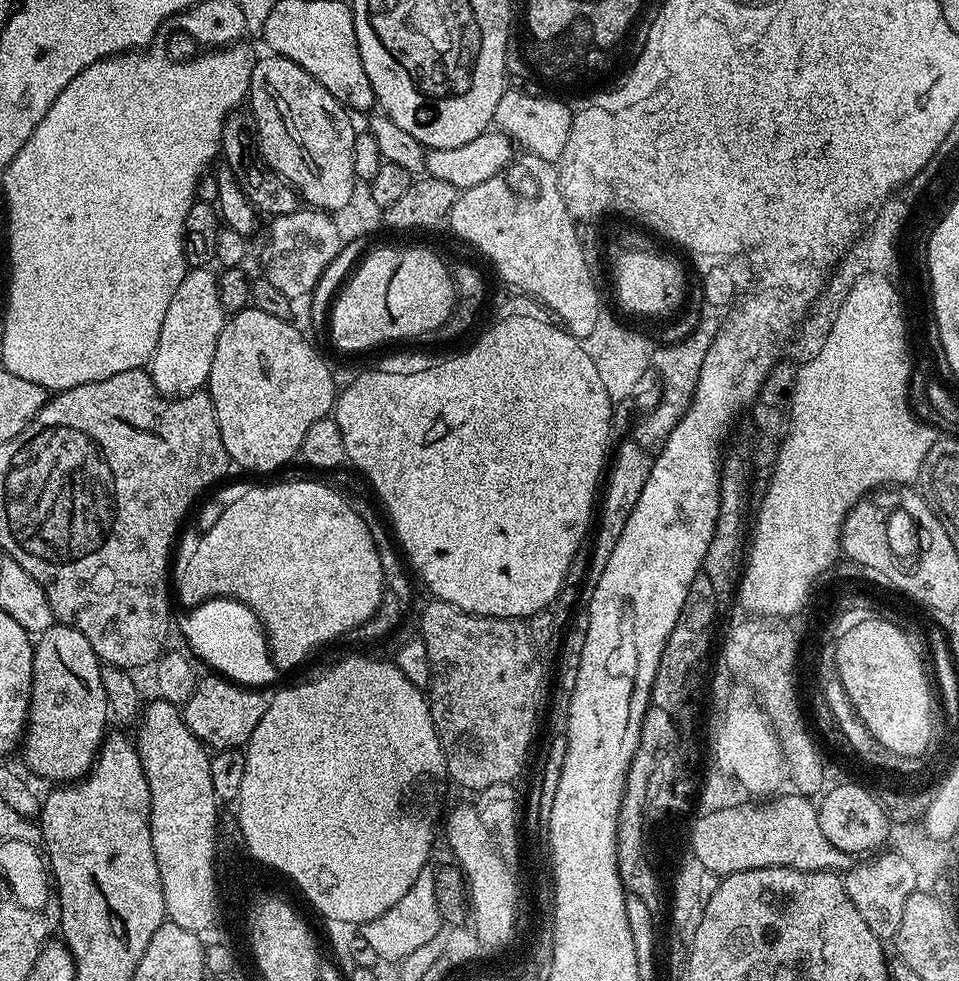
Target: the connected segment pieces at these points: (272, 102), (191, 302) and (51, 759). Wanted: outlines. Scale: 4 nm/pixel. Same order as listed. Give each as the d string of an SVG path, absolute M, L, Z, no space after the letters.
M267 54L259 57L252 71L250 89L250 115L254 121L254 139L258 145L261 160L298 193L305 205L321 209L325 205L335 207L343 204L351 192L352 165L354 164L354 142L358 131L352 125L353 113L322 86L298 62L290 62L290 58Z
M189 267L188 273L182 278L178 290L166 309L166 318L162 318L162 334L158 334L156 353L150 361L150 371L154 386L160 393L169 398L189 396L201 391L208 383L210 366L214 362L214 346L218 346L218 334L222 334L226 313L222 302L218 298L220 285L217 273L211 267Z
M53 623L51 628L39 633L34 644L34 674L32 675L32 697L28 707L28 727L22 741L24 764L32 772L45 776L52 782L75 782L83 780L92 770L92 763L104 743L109 727L110 709L108 695L102 690L102 661L94 654L94 646L86 642L82 634L71 624Z

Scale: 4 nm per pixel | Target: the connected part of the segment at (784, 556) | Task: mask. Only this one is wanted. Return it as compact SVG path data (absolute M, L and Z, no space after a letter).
M882 280L858 282L844 313L839 313L841 296L814 294L812 300L804 304L804 312L788 327L788 336L784 336L780 348L774 348L776 355L789 356L827 345L825 354L810 362L808 368L794 372L796 397L792 400L792 410L790 406L790 420L796 425L788 437L785 435L779 441L776 469L767 481L772 492L768 504L764 504L764 512L760 512L756 552L752 552L752 560L743 565L740 577L739 603L764 608L764 612L792 612L792 608L804 600L808 580L832 560L840 516L869 492L885 486L907 485L908 476L914 474L914 466L919 465L922 456L930 454L930 446L938 439L935 428L918 422L904 408L904 334L907 328L896 328L894 287Z

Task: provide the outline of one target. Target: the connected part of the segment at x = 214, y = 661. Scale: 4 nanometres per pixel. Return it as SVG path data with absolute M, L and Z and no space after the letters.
M216 597L197 604L184 615L186 616L182 617L181 620L179 617L178 632L180 628L183 638L193 652L191 652L191 655L193 657L198 656L206 665L212 667L209 669L241 687L266 688L266 685L275 680L278 669L271 659L264 628L254 612L249 607L246 607L244 603L234 599Z

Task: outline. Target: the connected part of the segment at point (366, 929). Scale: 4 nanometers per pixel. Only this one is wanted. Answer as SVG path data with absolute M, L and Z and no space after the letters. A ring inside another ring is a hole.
M431 867L423 868L410 890L386 910L386 914L378 914L370 922L359 925L358 935L374 950L377 961L380 962L397 962L405 956L413 954L416 950L433 943L442 932L441 926L436 923L436 912L438 903L435 897L434 878L435 871ZM402 916L422 916L422 918L401 918Z

